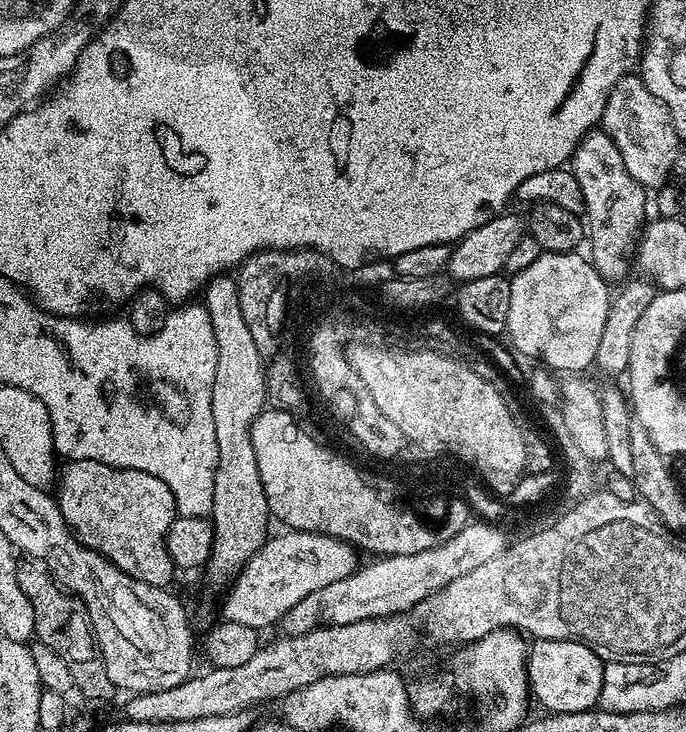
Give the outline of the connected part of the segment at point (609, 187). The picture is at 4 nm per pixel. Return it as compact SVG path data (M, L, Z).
M593 130L584 135L572 155L570 171L574 178L578 178L578 186L582 190L586 248L592 251L592 264L602 279L623 281L629 275L627 272L634 268L636 245L649 215L648 208L650 212L649 193L630 176L626 162L622 162L622 154L618 154L618 146L614 146L603 130Z

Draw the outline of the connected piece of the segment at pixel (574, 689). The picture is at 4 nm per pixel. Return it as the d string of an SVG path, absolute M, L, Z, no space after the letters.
M533 639L528 648L528 687L547 713L588 712L599 705L604 666L605 661L582 642Z

